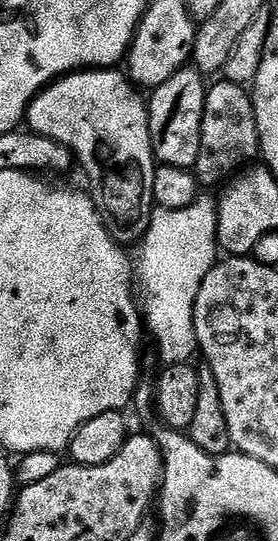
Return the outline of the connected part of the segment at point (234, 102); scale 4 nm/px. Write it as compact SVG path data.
M219 80L207 90L202 133L200 135L200 154L195 165L195 177L198 185L222 185L242 166L254 161L260 153L257 119L254 116L252 95L246 87Z

